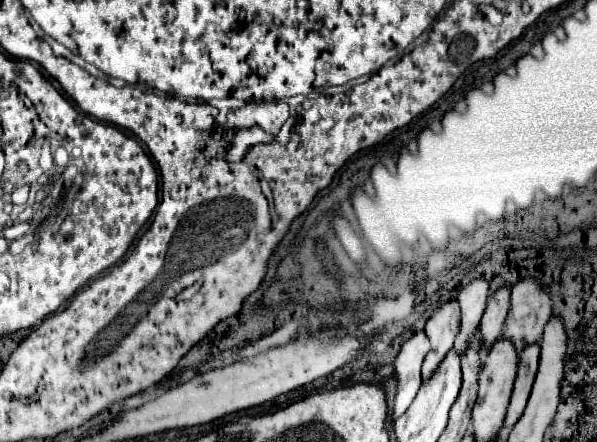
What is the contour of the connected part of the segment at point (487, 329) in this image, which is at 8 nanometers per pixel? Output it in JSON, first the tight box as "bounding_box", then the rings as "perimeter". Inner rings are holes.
{"bounding_box":[480,286,512,346],"perimeter":[[[502,286],[488,298],[488,306],[480,322],[480,336],[486,346],[492,346],[502,336],[504,320],[510,310],[510,292],[512,286]]]}

